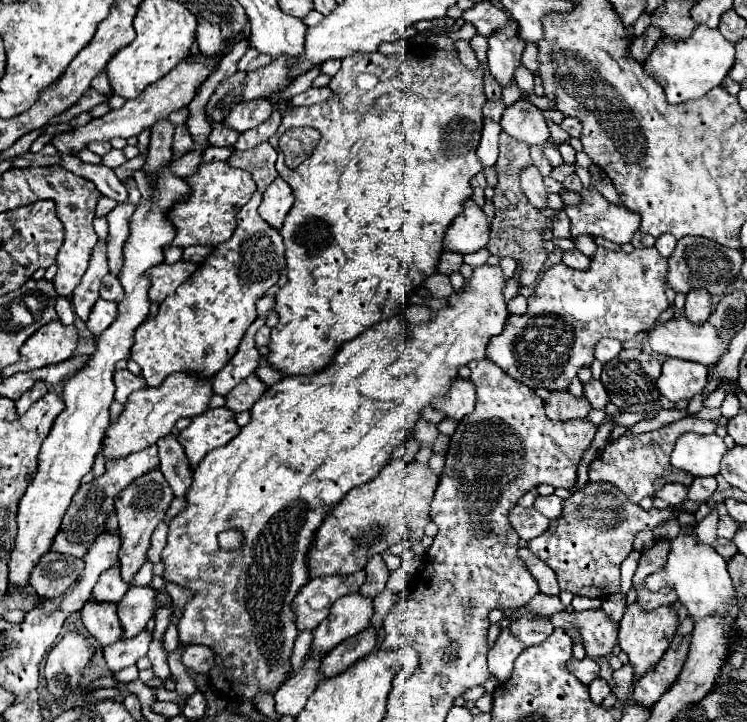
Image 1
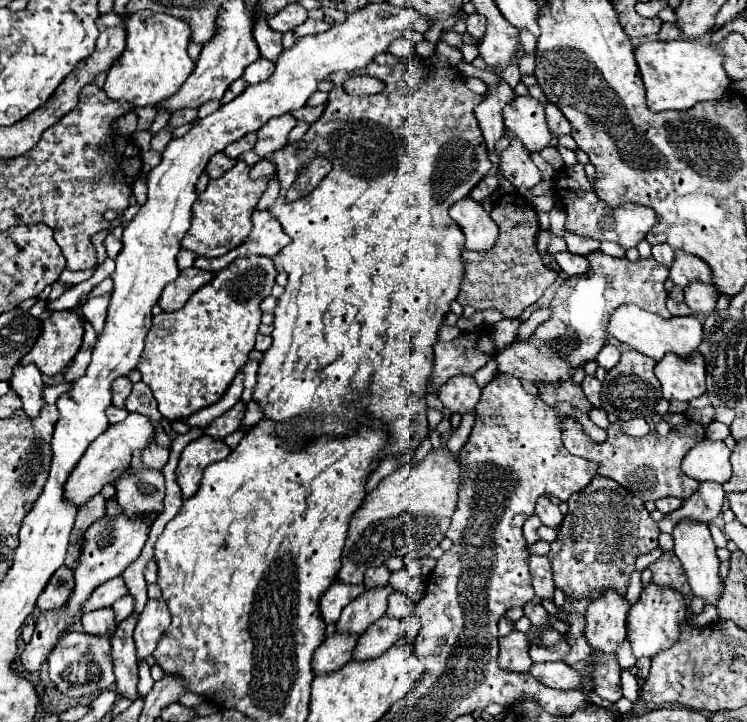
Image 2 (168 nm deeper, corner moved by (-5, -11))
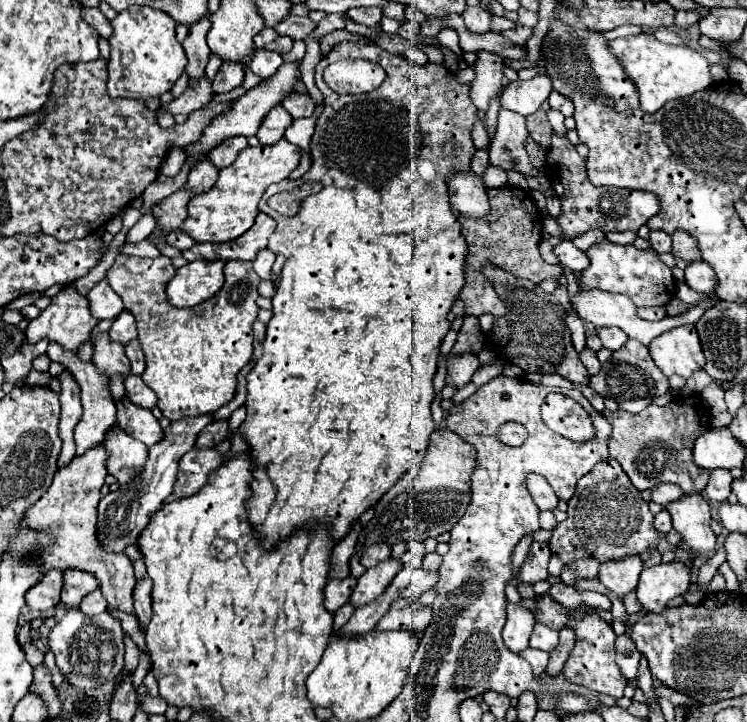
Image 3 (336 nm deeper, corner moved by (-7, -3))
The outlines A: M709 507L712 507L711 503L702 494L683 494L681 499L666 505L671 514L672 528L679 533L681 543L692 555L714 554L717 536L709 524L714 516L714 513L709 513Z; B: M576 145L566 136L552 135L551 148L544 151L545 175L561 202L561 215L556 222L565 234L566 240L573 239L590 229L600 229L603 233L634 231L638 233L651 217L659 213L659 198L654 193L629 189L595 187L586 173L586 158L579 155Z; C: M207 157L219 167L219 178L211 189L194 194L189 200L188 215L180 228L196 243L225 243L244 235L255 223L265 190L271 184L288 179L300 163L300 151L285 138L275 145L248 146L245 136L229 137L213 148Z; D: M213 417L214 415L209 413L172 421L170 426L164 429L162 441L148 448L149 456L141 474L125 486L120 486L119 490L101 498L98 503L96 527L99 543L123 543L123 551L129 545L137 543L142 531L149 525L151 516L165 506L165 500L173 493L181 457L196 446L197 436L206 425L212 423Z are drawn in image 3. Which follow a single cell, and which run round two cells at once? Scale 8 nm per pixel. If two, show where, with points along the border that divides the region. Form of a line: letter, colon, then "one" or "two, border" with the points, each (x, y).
A: one
B: one
C: two, border (248, 146), (230, 164), (220, 170)
D: one

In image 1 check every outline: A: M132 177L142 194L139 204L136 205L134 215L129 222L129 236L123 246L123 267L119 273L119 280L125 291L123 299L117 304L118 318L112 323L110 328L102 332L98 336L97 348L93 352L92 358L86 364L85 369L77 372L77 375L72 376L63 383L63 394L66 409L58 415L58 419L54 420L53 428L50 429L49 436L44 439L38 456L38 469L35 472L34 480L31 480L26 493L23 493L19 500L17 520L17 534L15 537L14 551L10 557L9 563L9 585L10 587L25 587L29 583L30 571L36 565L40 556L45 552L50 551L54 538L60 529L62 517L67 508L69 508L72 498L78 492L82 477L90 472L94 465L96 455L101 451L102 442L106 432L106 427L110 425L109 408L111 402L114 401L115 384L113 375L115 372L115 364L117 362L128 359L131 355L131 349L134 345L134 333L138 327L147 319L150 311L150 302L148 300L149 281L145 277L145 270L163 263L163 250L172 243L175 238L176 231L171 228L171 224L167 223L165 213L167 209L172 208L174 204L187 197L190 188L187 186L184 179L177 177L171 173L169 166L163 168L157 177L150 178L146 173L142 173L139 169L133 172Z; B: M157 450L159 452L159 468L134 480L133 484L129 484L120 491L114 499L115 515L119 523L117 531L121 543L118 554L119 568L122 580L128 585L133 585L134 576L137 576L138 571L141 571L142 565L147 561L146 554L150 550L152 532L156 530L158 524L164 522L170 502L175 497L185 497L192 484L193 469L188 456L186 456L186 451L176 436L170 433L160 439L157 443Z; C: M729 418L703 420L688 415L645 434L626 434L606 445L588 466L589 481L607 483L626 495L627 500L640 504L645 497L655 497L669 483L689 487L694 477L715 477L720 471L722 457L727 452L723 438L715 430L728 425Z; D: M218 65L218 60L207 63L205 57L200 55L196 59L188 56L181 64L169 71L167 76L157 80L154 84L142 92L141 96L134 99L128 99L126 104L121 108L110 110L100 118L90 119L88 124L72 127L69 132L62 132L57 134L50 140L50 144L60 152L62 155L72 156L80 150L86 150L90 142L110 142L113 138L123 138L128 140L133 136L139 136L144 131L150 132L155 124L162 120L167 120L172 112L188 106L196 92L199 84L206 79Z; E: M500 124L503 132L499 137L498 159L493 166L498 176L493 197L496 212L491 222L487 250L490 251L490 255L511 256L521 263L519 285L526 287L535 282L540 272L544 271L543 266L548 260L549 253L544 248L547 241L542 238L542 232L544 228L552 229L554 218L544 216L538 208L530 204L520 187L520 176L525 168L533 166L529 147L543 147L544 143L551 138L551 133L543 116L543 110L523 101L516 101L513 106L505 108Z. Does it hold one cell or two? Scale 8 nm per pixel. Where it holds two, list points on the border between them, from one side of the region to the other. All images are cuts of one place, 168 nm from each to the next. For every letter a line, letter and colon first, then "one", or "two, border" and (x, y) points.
A: one
B: two, border (159, 468), (167, 482), (175, 496)
C: two, border (714, 433), (686, 431), (675, 442), (671, 451), (669, 461), (675, 467), (695, 476)
D: one
E: two, border (503, 132), (505, 131), (522, 141), (528, 147)

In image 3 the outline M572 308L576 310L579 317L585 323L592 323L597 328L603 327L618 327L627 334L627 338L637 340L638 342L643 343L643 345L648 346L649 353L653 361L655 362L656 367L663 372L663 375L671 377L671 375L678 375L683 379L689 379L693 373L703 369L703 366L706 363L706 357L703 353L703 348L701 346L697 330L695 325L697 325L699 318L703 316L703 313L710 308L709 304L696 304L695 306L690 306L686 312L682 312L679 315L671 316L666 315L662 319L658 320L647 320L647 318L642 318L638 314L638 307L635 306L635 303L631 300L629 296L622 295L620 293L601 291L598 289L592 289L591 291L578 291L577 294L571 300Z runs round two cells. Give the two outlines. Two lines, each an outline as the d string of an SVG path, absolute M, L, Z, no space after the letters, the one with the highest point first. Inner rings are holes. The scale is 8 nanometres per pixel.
M592 289L591 291L583 290L578 291L571 302L572 308L576 310L579 317L581 317L585 323L592 323L597 328L618 327L627 334L627 338L637 340L645 346L650 345L653 339L658 335L671 331L671 329L675 327L697 325L699 318L710 308L709 304L700 303L695 306L690 306L686 312L682 312L673 317L668 314L666 317L662 317L662 319L647 320L647 318L642 318L640 314L638 314L639 309L635 306L631 298L620 293L601 291L598 289Z
M695 326L675 327L658 335L648 348L656 367L667 378L678 375L687 380L706 363Z

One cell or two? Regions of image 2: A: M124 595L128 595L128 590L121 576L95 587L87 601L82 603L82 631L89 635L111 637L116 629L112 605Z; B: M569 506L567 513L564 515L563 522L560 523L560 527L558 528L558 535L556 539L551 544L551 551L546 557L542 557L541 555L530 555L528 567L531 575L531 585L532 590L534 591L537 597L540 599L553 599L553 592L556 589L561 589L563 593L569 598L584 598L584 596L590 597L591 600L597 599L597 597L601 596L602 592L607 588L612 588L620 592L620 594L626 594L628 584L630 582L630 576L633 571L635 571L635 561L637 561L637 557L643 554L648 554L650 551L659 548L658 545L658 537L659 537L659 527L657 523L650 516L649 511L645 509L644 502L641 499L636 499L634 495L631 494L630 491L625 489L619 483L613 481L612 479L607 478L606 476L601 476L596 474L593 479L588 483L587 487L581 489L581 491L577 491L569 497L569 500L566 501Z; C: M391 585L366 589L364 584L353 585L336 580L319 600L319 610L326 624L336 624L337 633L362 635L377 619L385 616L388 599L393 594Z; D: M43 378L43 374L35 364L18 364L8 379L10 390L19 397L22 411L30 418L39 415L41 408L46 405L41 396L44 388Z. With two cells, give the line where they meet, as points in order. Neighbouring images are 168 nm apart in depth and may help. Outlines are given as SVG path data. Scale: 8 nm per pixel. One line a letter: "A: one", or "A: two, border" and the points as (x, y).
A: two, border (111, 608), (103, 606), (82, 614)
B: two, border (546, 556), (551, 564), (552, 580), (556, 586)
C: two, border (366, 589), (341, 611), (336, 624)
D: one

